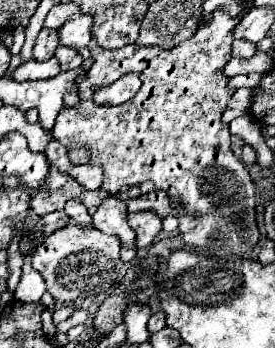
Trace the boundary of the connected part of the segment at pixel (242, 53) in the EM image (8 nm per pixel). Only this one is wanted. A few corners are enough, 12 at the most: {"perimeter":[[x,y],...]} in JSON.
{"perimeter":[[249,41],[233,43],[233,57],[251,59],[256,46]]}

